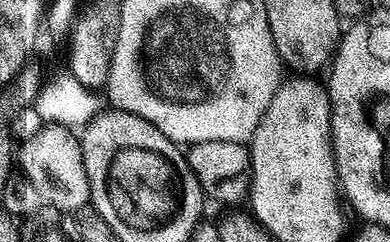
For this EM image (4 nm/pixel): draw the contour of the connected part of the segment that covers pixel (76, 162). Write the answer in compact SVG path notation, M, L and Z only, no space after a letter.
M46 124L34 136L23 139L18 146L18 170L45 195L60 194L60 206L64 210L75 212L89 205L92 193L90 192L90 180L86 176L86 164L82 160L80 139L67 126Z

